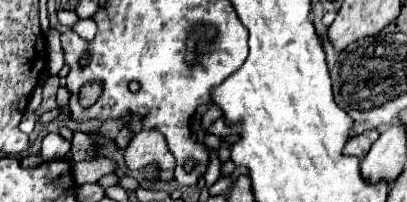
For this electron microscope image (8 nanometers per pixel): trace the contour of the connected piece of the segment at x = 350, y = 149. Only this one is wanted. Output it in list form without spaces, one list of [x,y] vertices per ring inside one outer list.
[[[371,129],[371,131],[365,131],[361,137],[349,139],[349,141],[345,143],[345,147],[343,147],[343,155],[353,155],[353,157],[363,159],[363,157],[369,153],[371,145],[377,141],[377,137],[379,137],[379,131]]]

